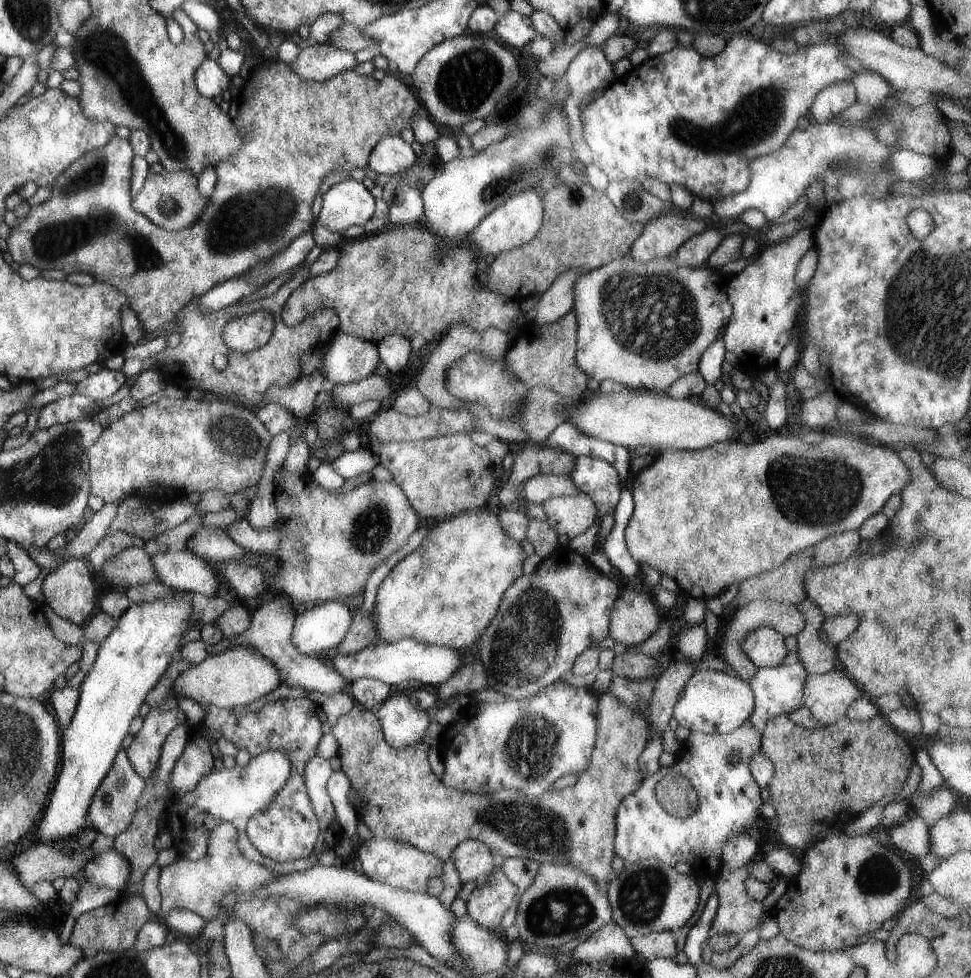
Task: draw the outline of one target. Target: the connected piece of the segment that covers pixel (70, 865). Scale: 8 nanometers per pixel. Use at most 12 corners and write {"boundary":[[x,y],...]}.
{"boundary":[[34,844],[11,866],[29,889],[37,882],[74,877],[92,848],[68,854]]}

